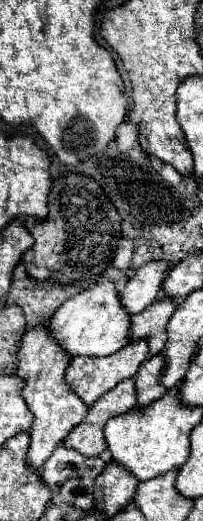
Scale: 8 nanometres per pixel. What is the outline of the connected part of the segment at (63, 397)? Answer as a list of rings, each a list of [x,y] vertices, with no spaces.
[[[45,320],[43,324],[39,324],[35,328],[29,328],[23,334],[21,348],[19,348],[17,374],[25,380],[23,398],[25,398],[27,406],[29,406],[29,410],[35,416],[35,420],[33,420],[33,424],[29,428],[31,446],[29,446],[29,452],[27,452],[27,464],[33,466],[35,470],[39,470],[47,462],[47,458],[51,456],[55,446],[79,422],[83,422],[83,418],[87,414],[87,406],[83,404],[83,400],[65,382],[65,370],[67,370],[69,362],[71,362],[71,356],[63,348],[59,348],[57,340],[51,336],[49,320]]]

